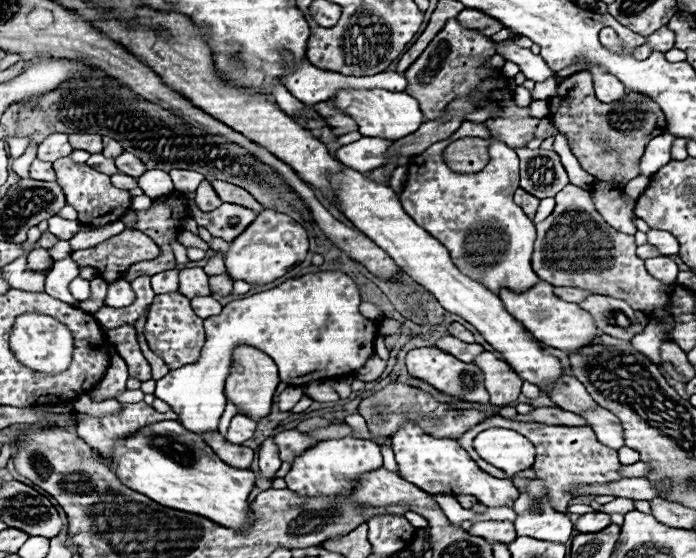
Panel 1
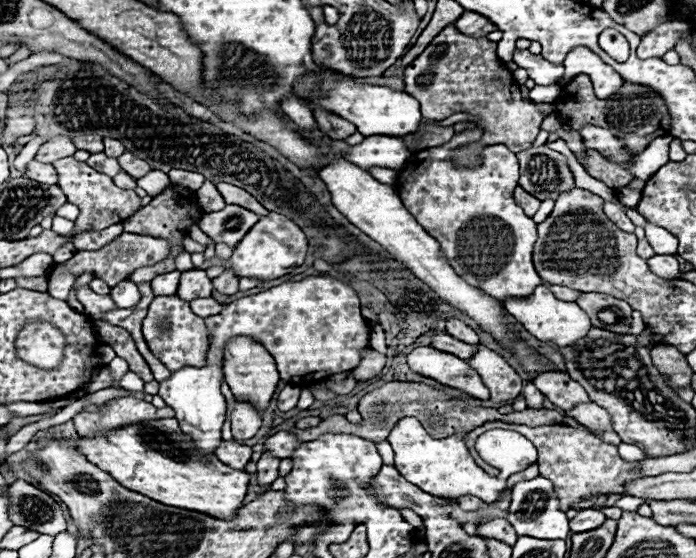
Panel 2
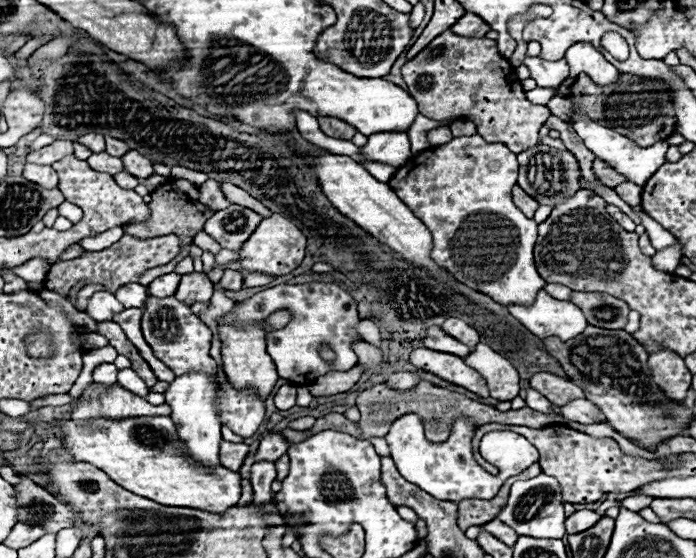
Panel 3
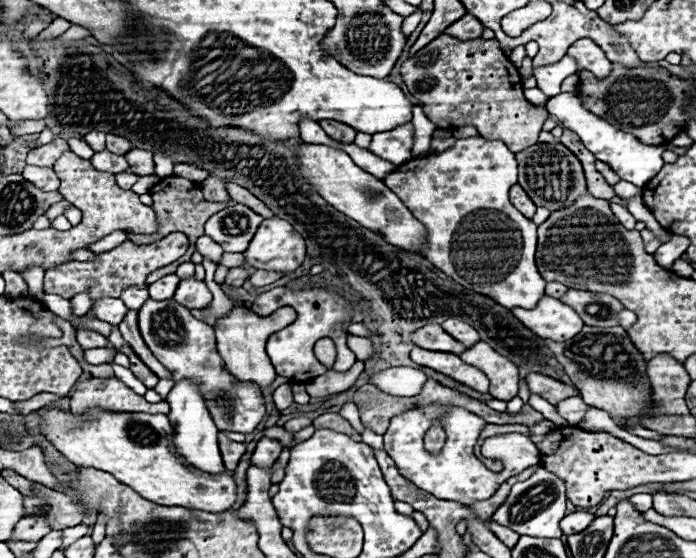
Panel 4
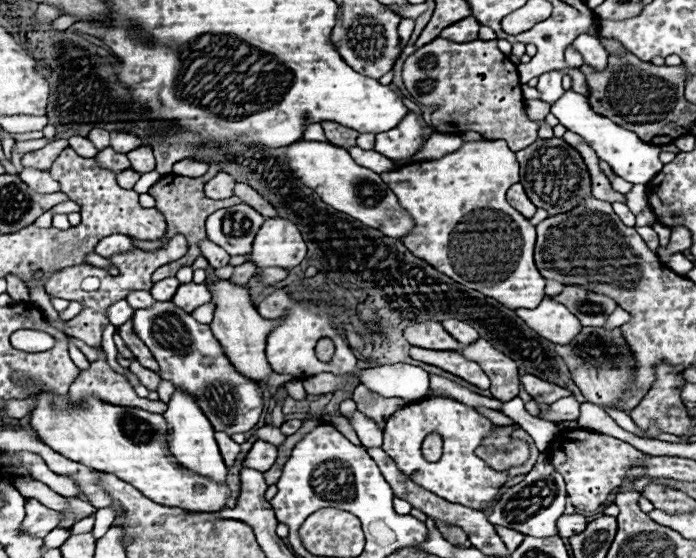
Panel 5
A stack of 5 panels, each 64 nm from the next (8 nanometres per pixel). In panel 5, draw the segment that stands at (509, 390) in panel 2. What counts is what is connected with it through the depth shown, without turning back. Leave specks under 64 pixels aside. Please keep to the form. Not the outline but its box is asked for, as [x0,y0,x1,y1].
[462,338,520,402]

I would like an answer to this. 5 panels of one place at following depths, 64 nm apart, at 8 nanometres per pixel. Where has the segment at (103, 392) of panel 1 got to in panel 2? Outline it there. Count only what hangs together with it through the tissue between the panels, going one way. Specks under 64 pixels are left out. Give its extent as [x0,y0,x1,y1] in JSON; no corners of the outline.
[108,358,128,388]

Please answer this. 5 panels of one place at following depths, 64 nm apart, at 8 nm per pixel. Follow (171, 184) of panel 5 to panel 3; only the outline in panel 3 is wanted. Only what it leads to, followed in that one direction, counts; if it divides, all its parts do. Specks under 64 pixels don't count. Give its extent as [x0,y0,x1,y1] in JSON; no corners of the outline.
[124,180,214,286]

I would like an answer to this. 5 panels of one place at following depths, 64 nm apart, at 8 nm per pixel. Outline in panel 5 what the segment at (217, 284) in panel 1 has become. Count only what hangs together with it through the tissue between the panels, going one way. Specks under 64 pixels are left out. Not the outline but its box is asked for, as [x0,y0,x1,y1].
[232,262,258,286]

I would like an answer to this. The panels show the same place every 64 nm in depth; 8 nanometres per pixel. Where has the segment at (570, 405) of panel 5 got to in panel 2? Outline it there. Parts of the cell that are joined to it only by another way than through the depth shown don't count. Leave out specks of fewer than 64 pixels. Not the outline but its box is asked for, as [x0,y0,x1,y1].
[566,402,620,446]

